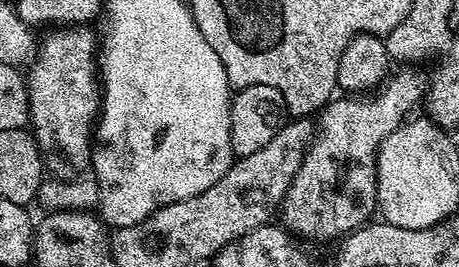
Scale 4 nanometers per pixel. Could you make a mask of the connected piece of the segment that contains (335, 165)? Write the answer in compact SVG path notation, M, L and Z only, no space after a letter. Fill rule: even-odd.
M401 68L401 70L396 74L396 72L390 73L384 82L372 93L364 96L341 96L335 98L332 102L324 107L319 112L317 118L317 125L315 128L315 133L313 137L313 143L309 146L308 151L304 154L303 164L300 165L299 172L296 173L294 180L288 186L288 190L285 193L283 201L279 207L279 218L282 222L282 225L291 232L292 235L299 237L300 239L307 240L311 234L333 234L336 239L339 240L343 238L346 234L350 234L352 231L358 229L360 226L368 223L371 219L372 213L376 213L376 204L377 204L377 150L387 135L390 135L391 132L399 129L402 122L406 121L414 113L413 109L420 107L422 105L425 92L427 89L426 83L423 81L423 78L420 78L416 74L416 69L413 68Z

